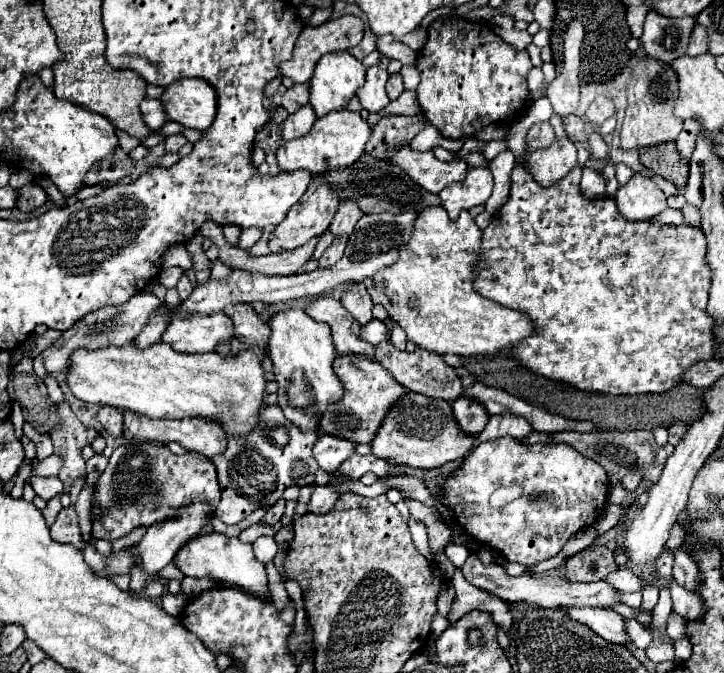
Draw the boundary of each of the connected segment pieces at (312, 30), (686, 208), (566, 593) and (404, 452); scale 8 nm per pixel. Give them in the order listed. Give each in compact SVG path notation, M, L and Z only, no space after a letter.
M342 16L342 18L338 18L338 20L330 20L330 22L324 22L324 24L320 24L320 26L306 26L306 28L300 32L298 40L296 40L292 58L286 60L286 62L282 62L282 64L278 66L278 72L280 72L280 76L288 76L288 78L290 78L292 82L296 82L296 84L298 84L298 82L304 84L304 82L310 80L316 62L318 62L324 54L328 54L328 52L340 52L340 50L350 50L350 48L354 48L356 44L360 44L362 36L364 36L364 22L362 22L360 18L356 18L356 16Z
M684 204L682 206L682 214L684 214L684 222L688 226L700 226L702 224L702 218L700 218L700 210L694 206L694 204Z
M470 552L468 560L464 562L464 566L460 568L464 578L488 592L488 594L494 594L506 602L526 602L526 604L534 604L534 606L540 606L540 608L558 608L558 606L594 606L594 608L608 608L612 604L618 604L618 594L616 590L606 584L606 582L590 582L590 584L582 584L582 582L570 582L566 578L558 578L558 574L544 574L544 576L530 576L530 574L524 574L524 576L518 576L518 578L512 578L506 574L506 570L500 566L500 564L482 564L478 554L476 552Z
M406 392L400 400L392 404L370 446L372 456L382 458L390 464L430 470L440 468L446 462L464 458L474 440L476 440L474 436L464 436L464 432L456 428L456 422L452 420L452 406L446 400Z

